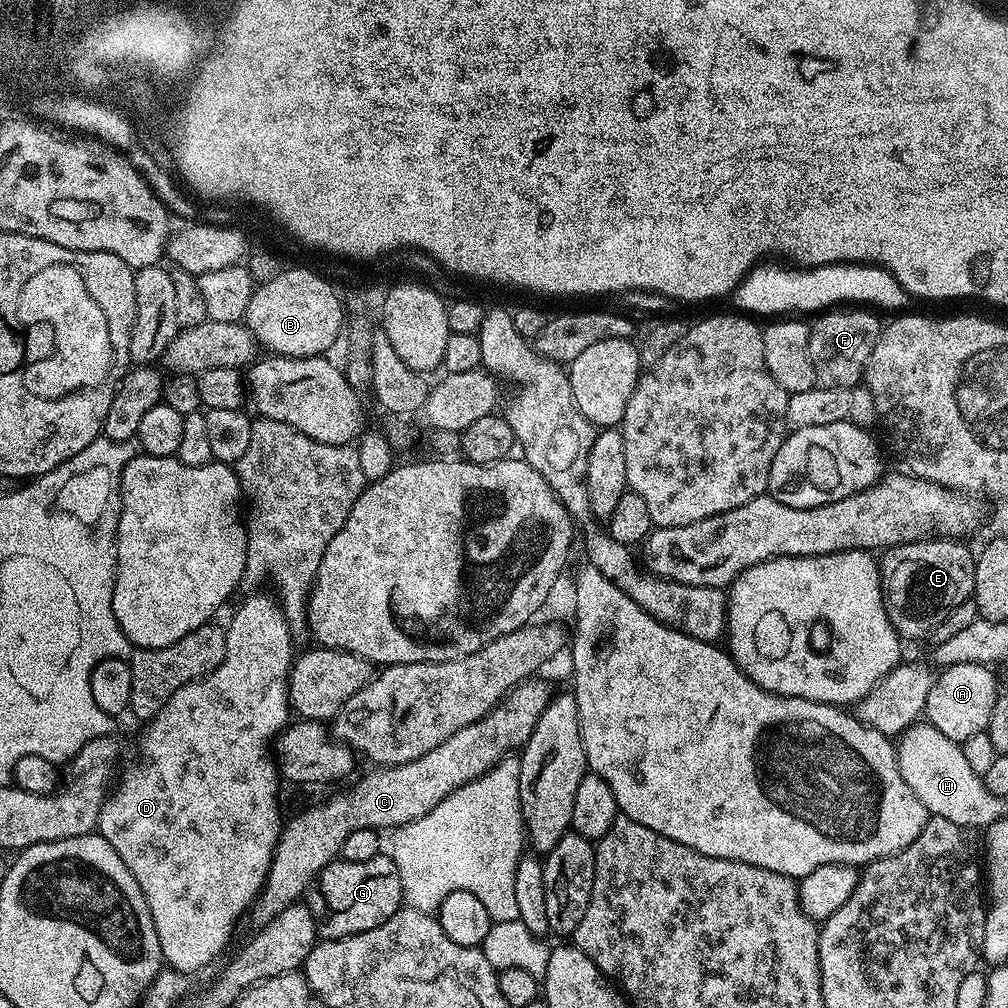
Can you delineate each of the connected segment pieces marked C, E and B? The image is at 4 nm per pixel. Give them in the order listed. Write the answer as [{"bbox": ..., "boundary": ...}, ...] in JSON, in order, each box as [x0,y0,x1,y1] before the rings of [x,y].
[{"bbox":[250,678,550,926],"boundary":[[[529,678],[524,683],[517,684],[488,715],[450,734],[450,738],[434,746],[430,754],[422,754],[422,758],[414,758],[412,762],[399,764],[397,768],[377,767],[375,770],[368,770],[372,772],[366,773],[345,796],[332,796],[329,800],[324,800],[321,804],[316,804],[313,808],[298,813],[289,824],[287,821],[281,827],[280,837],[270,862],[270,870],[264,880],[264,890],[257,896],[255,904],[250,909],[253,925],[259,926],[270,922],[275,916],[282,914],[286,906],[297,903],[312,887],[318,873],[339,857],[342,842],[346,842],[346,837],[354,830],[359,828],[395,830],[403,824],[414,822],[422,818],[422,814],[430,814],[430,810],[434,810],[434,806],[438,806],[438,802],[442,802],[442,798],[449,796],[455,788],[466,786],[466,782],[472,782],[474,778],[486,774],[499,760],[503,760],[513,750],[523,749],[524,743],[530,738],[542,710],[548,705],[550,699],[547,686],[536,679],[540,678]]]},{"bbox":[878,538,976,641],"boundary":[[[929,538],[883,549],[878,563],[880,566],[880,585],[884,591],[884,605],[888,611],[890,622],[896,627],[897,634],[905,641],[916,640],[919,636],[931,637],[937,624],[942,623],[958,606],[969,603],[974,590],[976,557],[973,549],[968,549],[964,544],[967,543],[960,540]]]},{"bbox":[243,267,346,358],"boundary":[[[285,267],[277,276],[270,278],[270,282],[255,285],[243,323],[247,324],[254,334],[257,345],[261,349],[268,348],[264,350],[278,356],[302,358],[303,356],[325,355],[329,351],[327,348],[339,336],[341,339],[342,329],[346,324],[346,304],[340,301],[340,296],[336,293],[335,286],[331,284],[333,281],[328,280],[323,280],[318,273],[311,272],[308,268]]]}]

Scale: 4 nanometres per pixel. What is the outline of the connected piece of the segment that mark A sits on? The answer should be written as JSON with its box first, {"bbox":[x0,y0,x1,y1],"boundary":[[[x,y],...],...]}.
{"bbox":[923,664,1002,746],"boundary":[[[955,664],[943,669],[934,686],[930,686],[930,694],[926,694],[923,719],[961,746],[966,738],[987,732],[990,714],[994,714],[994,702],[1002,694],[1001,689],[996,689],[996,676],[992,672],[987,664]]]}

